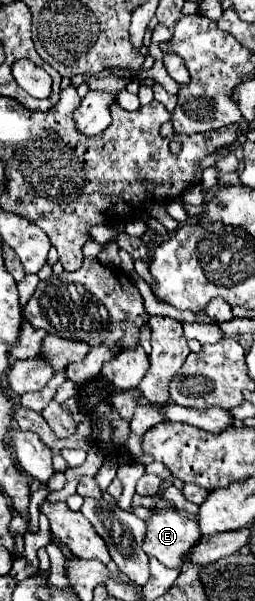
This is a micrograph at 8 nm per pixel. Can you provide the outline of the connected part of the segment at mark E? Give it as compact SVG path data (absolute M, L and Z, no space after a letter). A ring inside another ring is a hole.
M165 507L151 511L145 525L147 533L143 551L165 567L181 569L185 565L183 555L187 555L187 551L199 541L197 521L179 515L179 511L171 507Z

